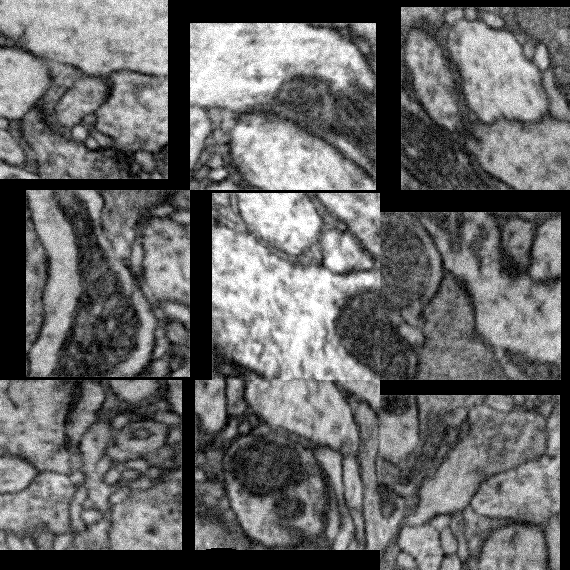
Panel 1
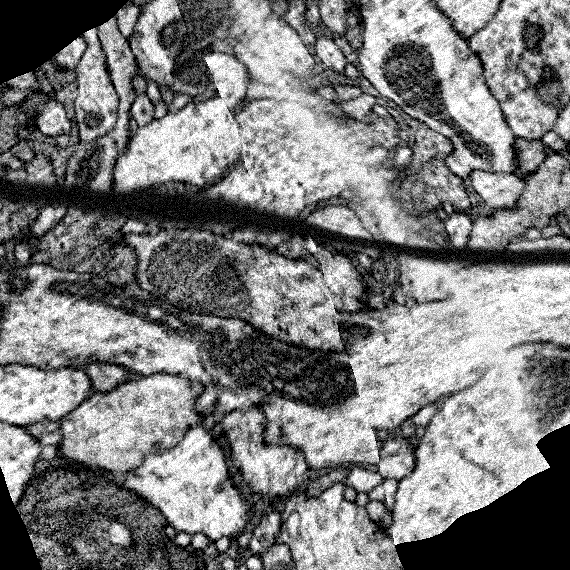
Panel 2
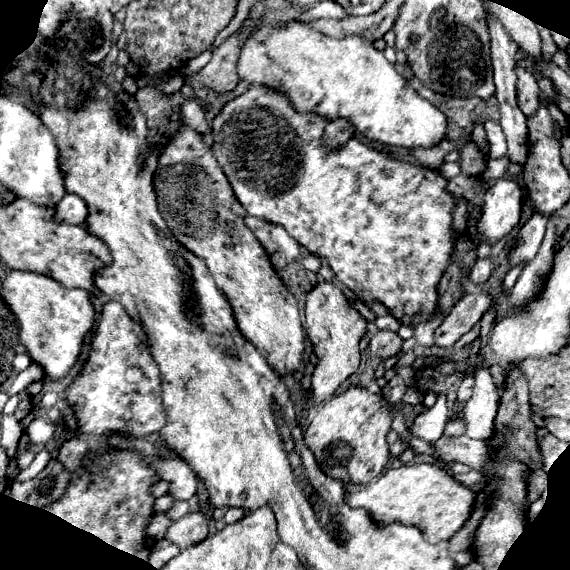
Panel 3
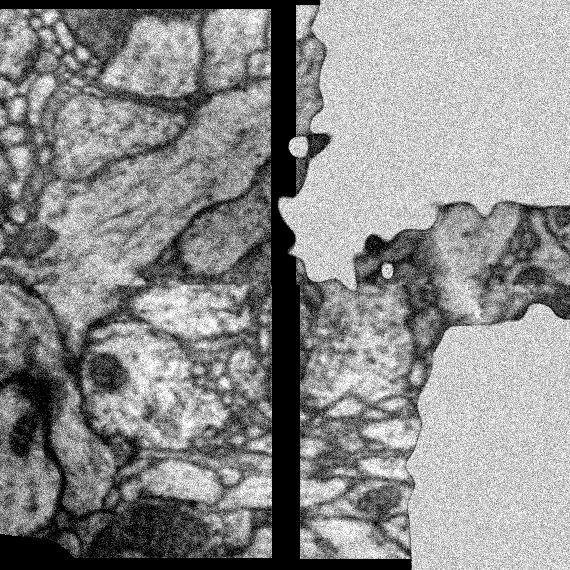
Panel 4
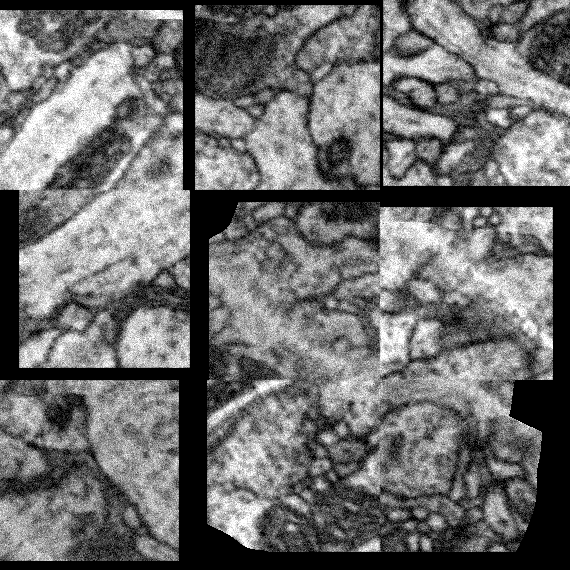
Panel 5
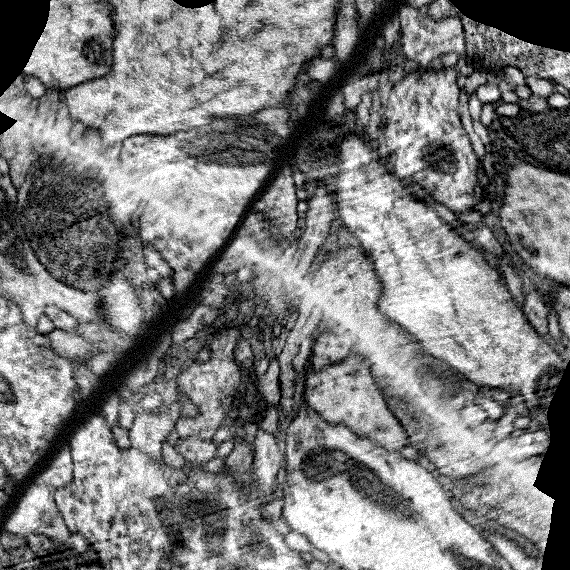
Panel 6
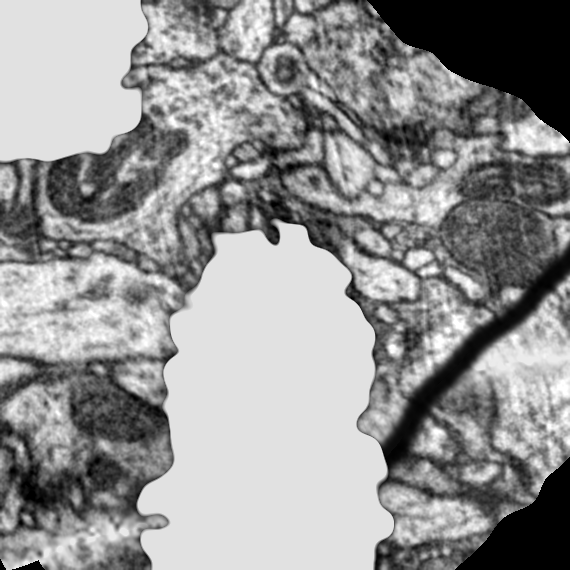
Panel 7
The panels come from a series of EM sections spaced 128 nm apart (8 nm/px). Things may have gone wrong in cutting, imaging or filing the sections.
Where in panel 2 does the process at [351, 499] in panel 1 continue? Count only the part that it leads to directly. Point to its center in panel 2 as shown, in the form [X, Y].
[140, 110]

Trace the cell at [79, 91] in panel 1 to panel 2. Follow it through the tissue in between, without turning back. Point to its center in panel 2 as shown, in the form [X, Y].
[550, 193]

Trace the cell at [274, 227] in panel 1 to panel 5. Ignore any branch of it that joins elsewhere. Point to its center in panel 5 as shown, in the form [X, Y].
[541, 286]

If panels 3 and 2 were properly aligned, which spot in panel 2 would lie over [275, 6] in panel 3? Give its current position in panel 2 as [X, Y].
[49, 173]

